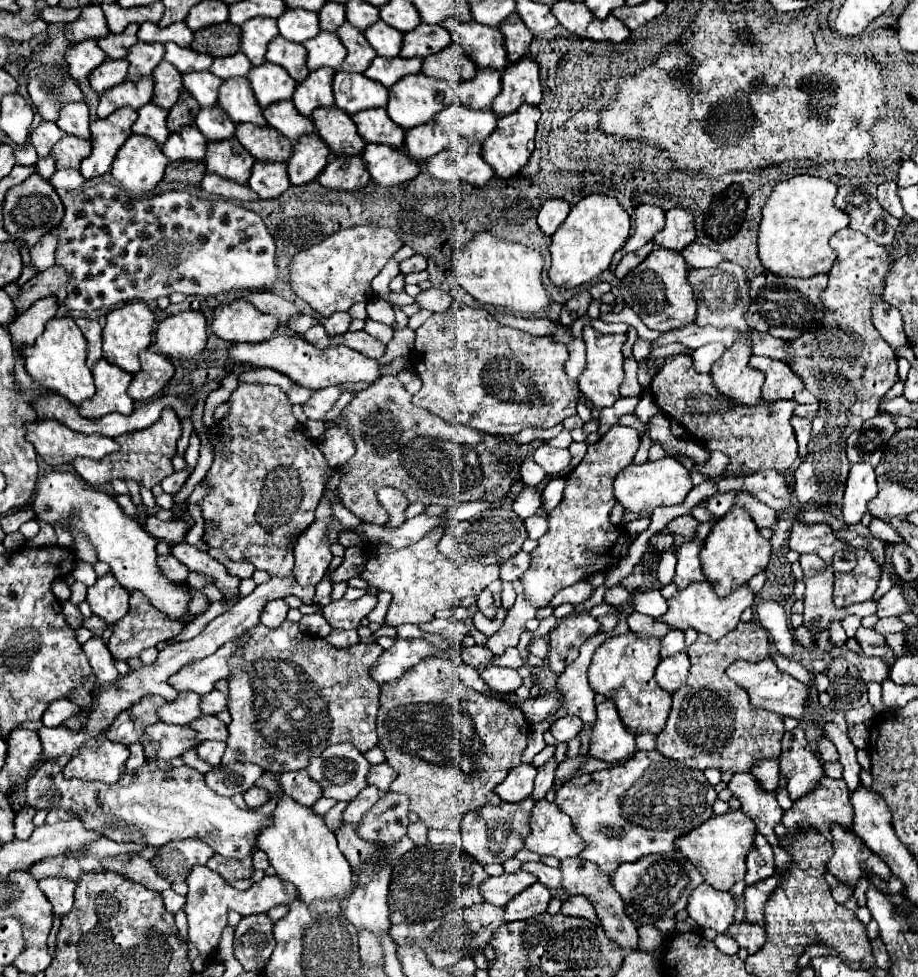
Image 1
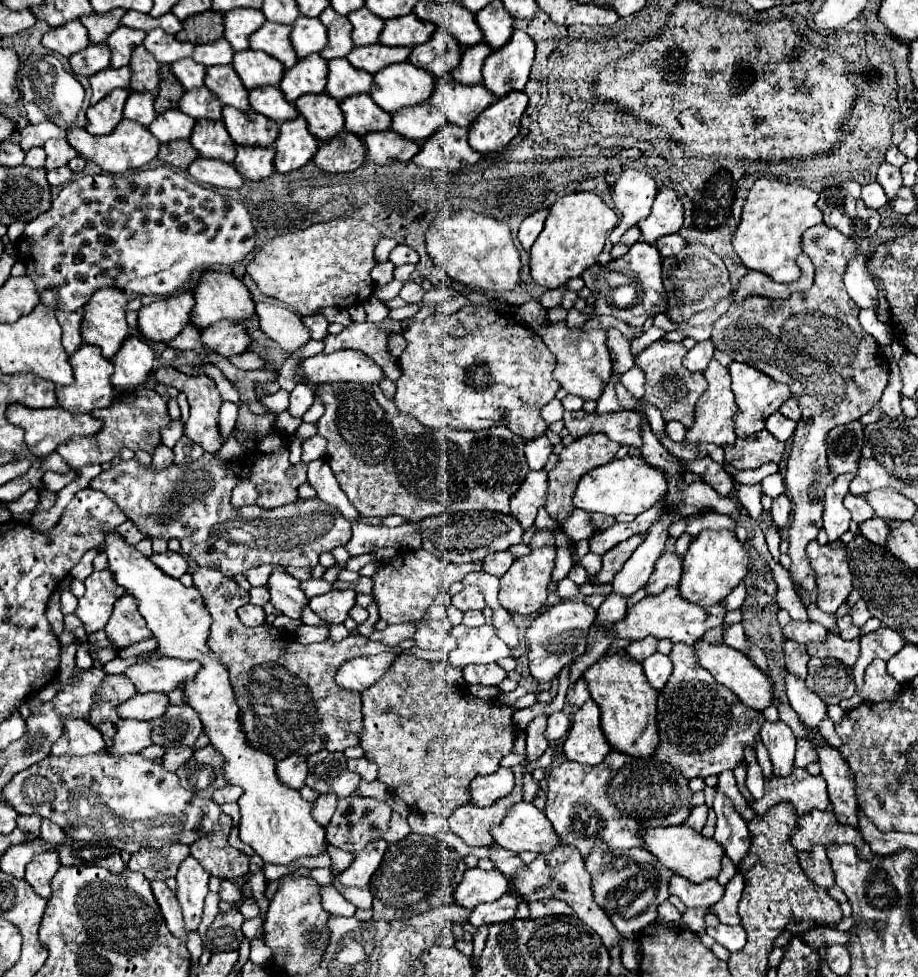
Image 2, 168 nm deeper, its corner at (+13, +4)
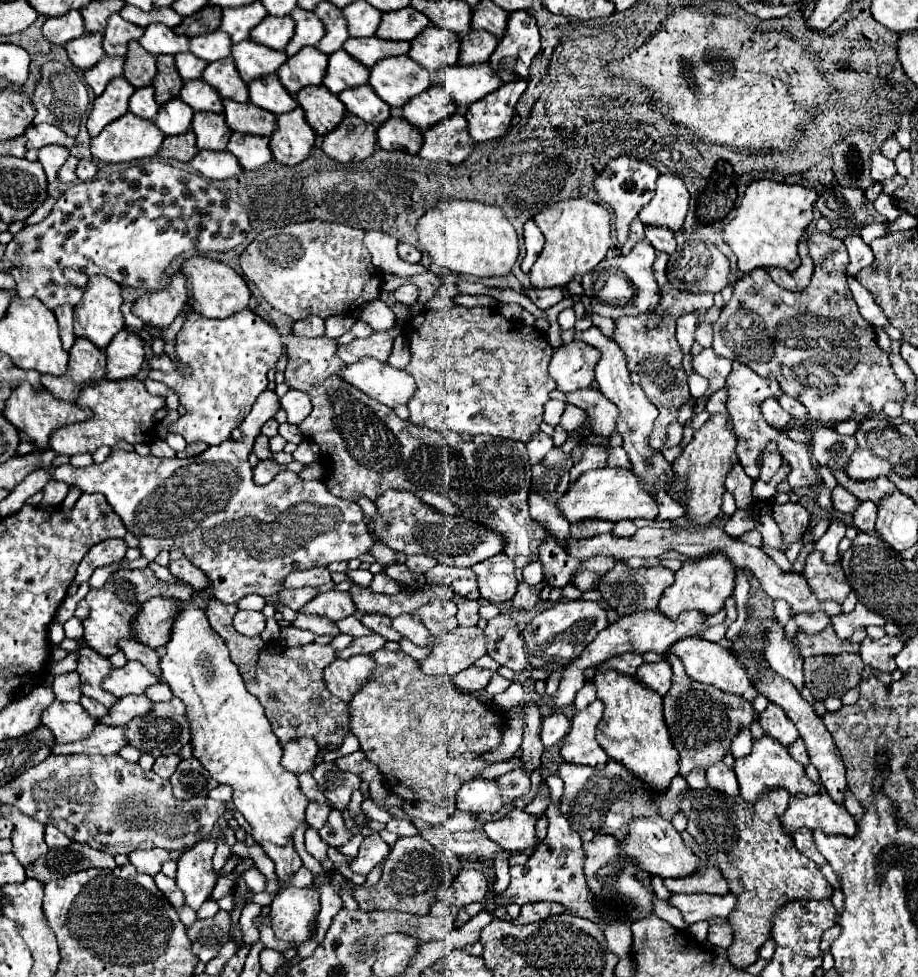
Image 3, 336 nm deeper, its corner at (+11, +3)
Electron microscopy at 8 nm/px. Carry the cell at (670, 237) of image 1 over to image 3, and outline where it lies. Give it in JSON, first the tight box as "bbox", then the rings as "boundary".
{"bbox":[639,174,689,232],"boundary":[[[661,174],[657,178],[657,192],[653,200],[639,212],[645,226],[669,228],[673,232],[681,230],[687,214],[689,192],[683,180],[673,174]]]}

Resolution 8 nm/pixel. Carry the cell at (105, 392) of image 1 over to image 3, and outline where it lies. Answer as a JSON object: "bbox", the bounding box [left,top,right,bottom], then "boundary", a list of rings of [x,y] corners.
{"bbox":[43,338,105,402],"boundary":[[[77,338],[69,350],[69,366],[63,376],[43,376],[43,386],[59,400],[75,402],[83,384],[95,384],[105,376],[105,354],[85,338]]]}

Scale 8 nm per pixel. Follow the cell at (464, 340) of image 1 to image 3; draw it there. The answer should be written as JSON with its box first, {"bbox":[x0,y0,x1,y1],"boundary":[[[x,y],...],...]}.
{"bbox":[405,306,557,442],"boundary":[[[455,306],[453,310],[423,310],[421,314],[411,318],[409,350],[411,350],[411,362],[407,364],[405,372],[409,372],[415,378],[415,384],[417,384],[415,396],[411,396],[411,400],[407,404],[409,412],[411,412],[409,420],[413,424],[433,428],[433,430],[439,430],[439,432],[451,430],[451,432],[459,432],[459,434],[491,434],[491,436],[503,436],[503,438],[521,440],[521,442],[529,442],[531,436],[535,432],[539,432],[539,426],[543,422],[543,404],[551,398],[551,392],[557,388],[557,384],[547,374],[547,366],[549,366],[553,348],[549,346],[547,336],[541,330],[537,330],[535,326],[527,326],[521,320],[507,320],[497,308],[491,308],[491,306],[475,306],[475,308]]]}

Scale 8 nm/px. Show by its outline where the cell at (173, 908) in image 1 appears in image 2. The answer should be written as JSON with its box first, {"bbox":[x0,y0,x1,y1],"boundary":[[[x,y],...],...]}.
{"bbox":[151,879,187,941],"boundary":[[[157,879],[157,881],[151,881],[151,887],[153,887],[153,893],[155,893],[155,899],[163,911],[163,917],[167,921],[167,927],[169,931],[179,937],[181,941],[187,941],[187,931],[183,927],[183,915],[181,915],[181,905],[175,897],[175,893],[165,885],[165,881]]]}

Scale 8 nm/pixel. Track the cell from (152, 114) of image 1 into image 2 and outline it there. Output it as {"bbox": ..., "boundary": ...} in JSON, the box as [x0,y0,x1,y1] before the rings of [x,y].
{"bbox":[123,91,157,127],"boundary":[[[145,91],[145,93],[131,93],[127,97],[125,103],[125,111],[123,115],[127,119],[133,119],[145,127],[149,127],[153,123],[153,119],[157,117],[155,109],[153,109],[153,101],[155,101],[155,91]]]}

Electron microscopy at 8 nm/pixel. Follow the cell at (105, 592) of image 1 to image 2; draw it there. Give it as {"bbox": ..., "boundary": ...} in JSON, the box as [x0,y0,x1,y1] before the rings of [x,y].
{"bbox":[75,571,127,633],"boundary":[[[93,571],[85,579],[85,595],[79,599],[79,607],[75,615],[83,621],[87,633],[95,633],[103,629],[111,617],[113,603],[123,597],[127,591],[119,587],[113,579],[113,573],[107,571]]]}

